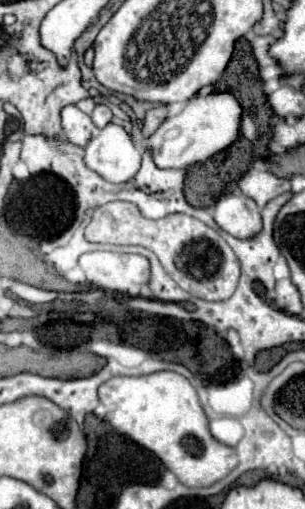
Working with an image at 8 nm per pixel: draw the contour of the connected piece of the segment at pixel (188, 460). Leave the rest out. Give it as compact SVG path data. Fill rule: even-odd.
M171 370L147 376L113 376L99 386L109 424L139 446L151 450L185 486L211 486L237 466L237 454L209 432L209 420L191 382Z

